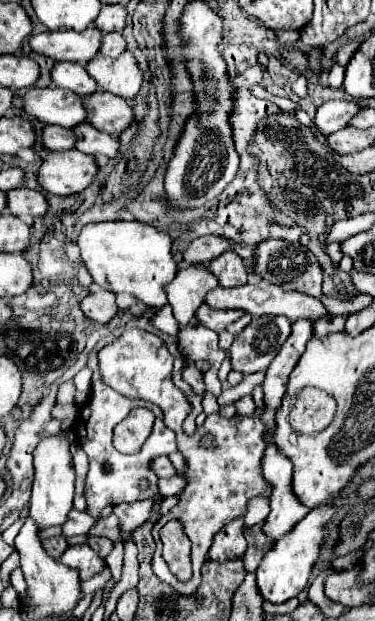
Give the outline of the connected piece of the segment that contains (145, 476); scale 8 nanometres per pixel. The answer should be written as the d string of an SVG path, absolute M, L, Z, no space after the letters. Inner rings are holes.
M113 333L109 334L109 336L99 340L94 349L92 349L92 353L90 353L88 365L94 371L94 377L92 377L92 395L90 395L88 403L84 403L80 407L78 417L76 417L76 423L74 423L76 439L78 439L80 447L86 451L88 459L90 459L90 471L88 471L88 479L86 479L84 497L86 497L86 503L88 503L86 513L88 515L94 515L94 519L98 519L100 517L100 511L104 507L108 507L108 505L120 505L120 503L132 503L132 501L156 497L158 495L158 489L156 489L158 477L152 473L150 461L156 455L170 455L172 451L176 451L176 435L172 433L172 429L168 429L164 425L164 421L162 421L164 415L162 415L162 411L156 405L150 405L150 403L144 403L144 401L126 399L126 397L122 397L118 391L114 391L112 387L108 387L102 381L102 375L100 375L98 365L96 365L96 351L100 351L102 347L112 343L115 339L116 336ZM138 405L146 405L156 415L156 423L154 423L152 435L146 439L146 445L142 447L142 451L138 455L118 453L114 449L114 445L112 445L114 427L122 419L126 419L128 413L134 407L138 407ZM140 481L148 481L148 489L140 489Z

